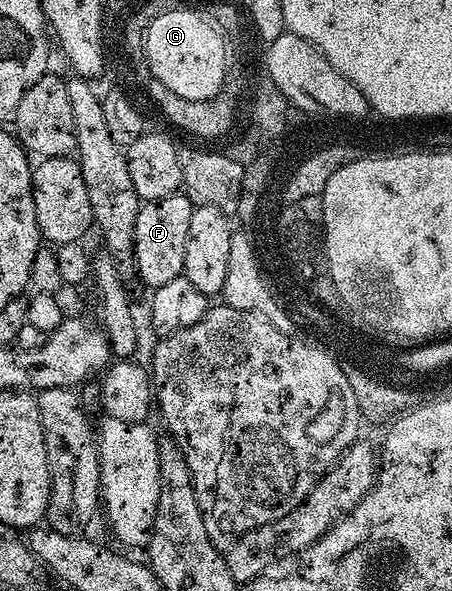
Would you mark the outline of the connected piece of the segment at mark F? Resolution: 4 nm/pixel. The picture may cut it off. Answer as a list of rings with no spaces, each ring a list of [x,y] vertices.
[[[185,193],[143,202],[136,213],[134,234],[134,271],[150,289],[165,285],[184,269],[184,245],[188,241],[188,224],[192,222],[194,204]]]

